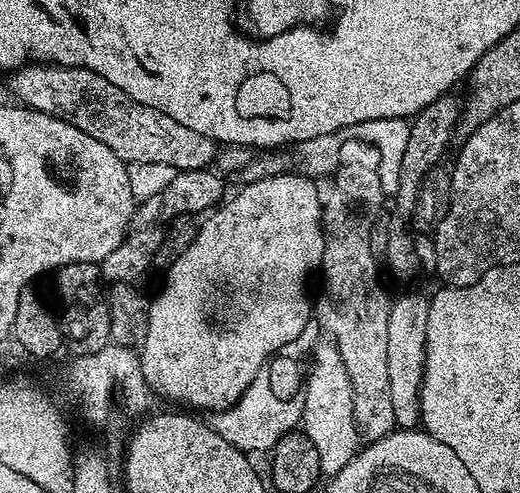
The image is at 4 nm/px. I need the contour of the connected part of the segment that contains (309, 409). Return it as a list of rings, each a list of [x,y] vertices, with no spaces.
[[[322,342],[316,345],[311,355],[311,368],[308,366],[305,371],[305,386],[301,392],[301,430],[317,448],[320,472],[330,477],[353,461],[355,452],[361,447],[361,436],[353,417],[353,385],[349,385],[345,361],[341,361],[341,353],[337,353],[334,343]]]

